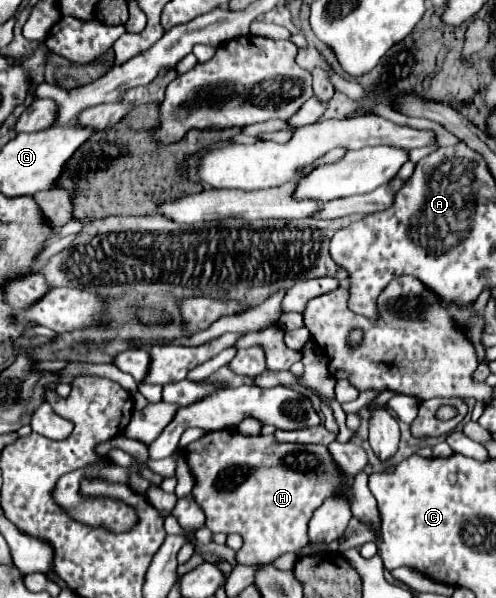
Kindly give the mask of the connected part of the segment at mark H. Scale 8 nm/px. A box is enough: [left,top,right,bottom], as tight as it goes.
[187,429,353,565]

